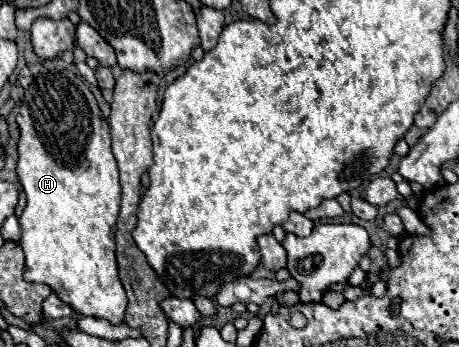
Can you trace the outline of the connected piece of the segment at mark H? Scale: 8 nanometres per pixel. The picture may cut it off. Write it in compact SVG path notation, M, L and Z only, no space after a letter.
M65 62L47 68L35 78L31 88L25 90L17 124L21 130L17 146L17 176L27 194L27 206L19 216L23 230L19 244L25 252L23 278L27 282L49 286L59 300L69 304L73 312L81 316L95 316L105 318L111 324L121 324L125 318L127 296L115 260L115 224L121 200L119 172L111 154L109 124L101 116L85 78Z

